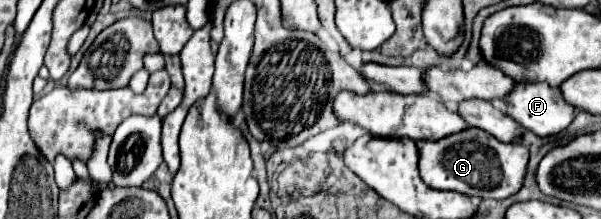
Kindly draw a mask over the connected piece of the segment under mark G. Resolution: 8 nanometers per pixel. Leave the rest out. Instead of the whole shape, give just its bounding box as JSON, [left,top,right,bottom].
[417,127,529,197]

